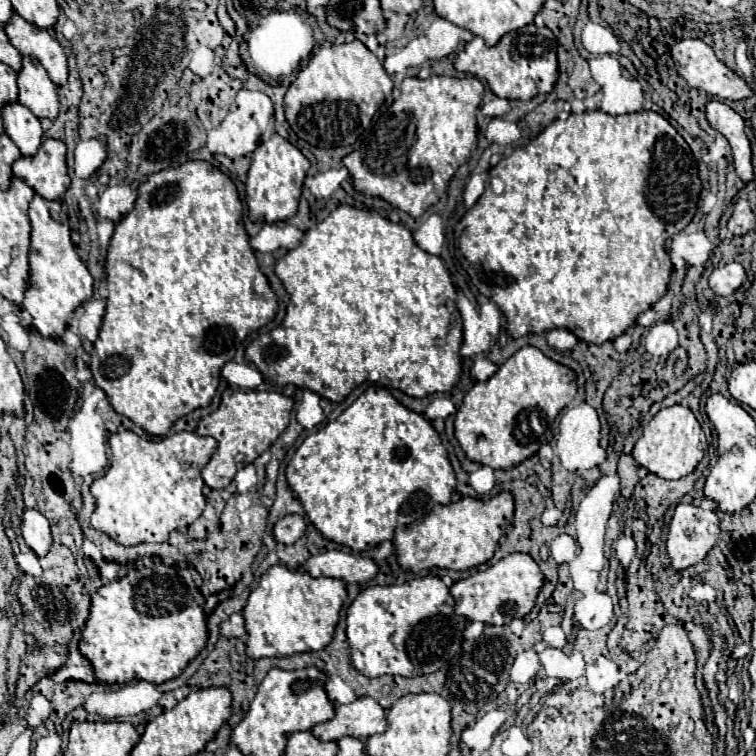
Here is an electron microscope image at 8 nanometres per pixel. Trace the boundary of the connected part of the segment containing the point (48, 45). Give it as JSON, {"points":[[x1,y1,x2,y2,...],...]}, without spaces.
{"points":[[13,14,5,32,13,46,21,50,21,56,37,58,41,62,55,86,63,86,67,82,67,56,49,30,41,30,25,22,19,14]]}

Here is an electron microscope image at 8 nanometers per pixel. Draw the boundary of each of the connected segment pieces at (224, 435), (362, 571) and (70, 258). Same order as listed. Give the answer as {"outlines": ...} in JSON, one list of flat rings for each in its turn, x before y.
{"outlines":[[[227,388,223,392,219,408,201,418,197,426,197,434,201,436,213,436,219,446,213,454,213,458,201,468,201,476,205,484,215,488,227,488,229,482,237,474,237,458,241,458,241,466,251,464,259,454,263,454,287,428,289,418,293,410,293,400,279,392,259,392,259,390,231,390]],[[331,550,331,552,311,556,303,564,303,570,307,570,313,578,329,576,353,584,353,582,369,582,373,576,377,576,379,566,377,562,373,564,371,558,363,558,363,556,357,558,349,552]],[[35,194,35,198,29,204,29,218,33,226,29,250,31,280,25,292,23,308,31,314,33,328,41,336,61,338,75,308,93,296,93,276,75,252,75,246,71,242,69,218,67,214,63,214,61,202,49,202]]]}

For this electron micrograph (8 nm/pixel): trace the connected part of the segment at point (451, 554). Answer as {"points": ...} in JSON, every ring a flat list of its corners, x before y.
{"points":[[499,492,491,498,461,498,447,506,433,506,433,510,423,518,413,522,413,526,403,526,395,530,395,552,399,566,405,572,421,572,425,568,449,568,449,570,469,570,473,566,485,564,493,558,499,538,507,530,513,518,513,494]]}

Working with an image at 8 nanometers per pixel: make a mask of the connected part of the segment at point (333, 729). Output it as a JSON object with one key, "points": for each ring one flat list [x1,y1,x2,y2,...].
{"points":[[361,696,351,704,337,706,335,718,313,726,313,736,319,740,339,740,343,736,369,738,387,730,385,710,371,696]]}

